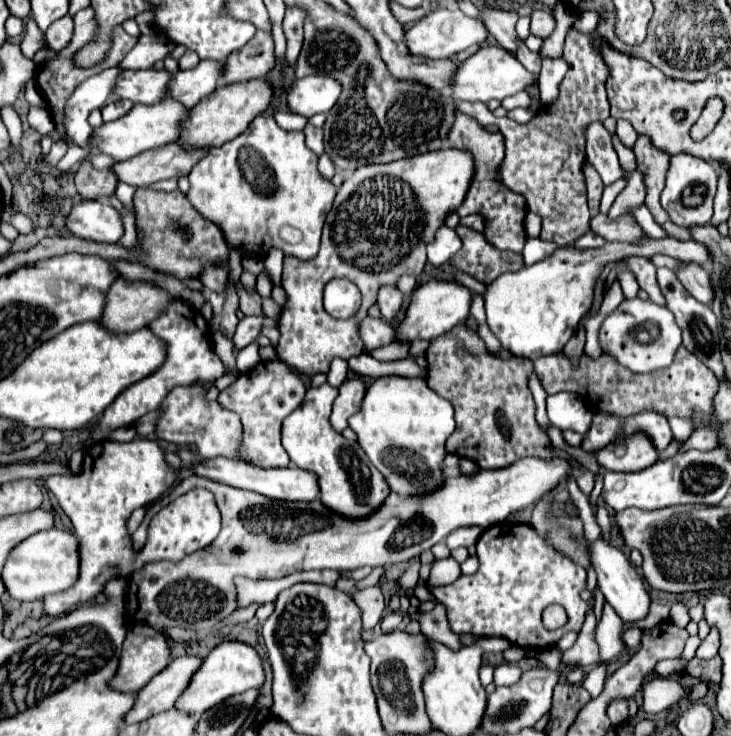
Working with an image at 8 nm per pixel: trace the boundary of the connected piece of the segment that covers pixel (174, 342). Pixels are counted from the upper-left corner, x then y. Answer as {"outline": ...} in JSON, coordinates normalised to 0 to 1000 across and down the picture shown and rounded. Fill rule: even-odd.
{"outline":[[[248,406],[234,409],[228,414],[228,423],[223,423],[215,433],[204,436],[201,444],[212,452],[212,458],[218,458],[228,469],[228,488],[226,488],[223,499],[218,499],[212,507],[201,510],[196,518],[187,518],[185,523],[176,523],[144,556],[141,567],[135,569],[133,580],[124,588],[127,599],[144,599],[149,594],[146,588],[152,588],[163,580],[179,580],[190,567],[196,567],[204,558],[212,558],[239,523],[264,523],[269,518],[278,520],[278,523],[286,523],[308,507],[308,496],[294,482],[294,477],[289,477],[286,455],[283,455],[283,450],[286,450],[283,436],[278,433],[275,425],[269,425],[264,417],[259,417]]]}

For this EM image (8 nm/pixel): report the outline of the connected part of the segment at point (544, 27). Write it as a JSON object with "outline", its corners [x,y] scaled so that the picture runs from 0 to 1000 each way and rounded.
{"outline":[[[729,15],[726,18],[726,48],[746,53],[754,48],[756,39],[759,39],[759,29],[751,15]]]}

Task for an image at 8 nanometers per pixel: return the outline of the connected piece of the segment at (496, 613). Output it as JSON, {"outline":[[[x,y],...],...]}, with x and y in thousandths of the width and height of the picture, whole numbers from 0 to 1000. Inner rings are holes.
{"outline":[[[688,711],[663,719],[653,735],[653,757],[658,776],[592,803],[595,814],[611,825],[611,841],[622,860],[688,865],[707,879],[743,885],[759,879],[773,860],[795,857],[803,830],[803,819],[792,811],[800,800],[800,773],[751,740],[726,713]],[[754,819],[773,825],[777,837],[776,846],[759,857],[748,857],[740,846],[740,833]]]}

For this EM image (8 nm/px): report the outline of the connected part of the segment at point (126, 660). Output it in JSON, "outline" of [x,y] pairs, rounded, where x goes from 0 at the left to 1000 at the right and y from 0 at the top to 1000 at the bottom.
{"outline":[[[196,846],[179,849],[174,857],[174,865],[171,865],[171,874],[168,874],[160,914],[149,925],[152,936],[166,939],[166,942],[187,942],[190,936],[196,936],[201,931],[201,925],[207,925],[218,912],[223,912],[228,906],[231,893],[234,893],[234,879],[228,876],[228,868],[220,860],[215,860],[212,855],[207,855]]]}

